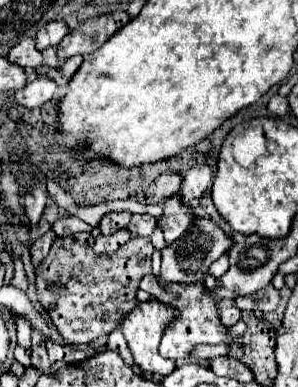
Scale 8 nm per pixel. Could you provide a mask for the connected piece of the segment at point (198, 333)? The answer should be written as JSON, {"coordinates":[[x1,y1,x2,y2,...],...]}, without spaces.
{"coordinates":[[145,275,141,279,139,289,149,291,155,299,159,299,159,301,163,301,167,305,173,305,179,311,179,317,167,327,167,331,165,331,165,335,161,339,161,345,159,345,161,357,173,359,173,361,183,361,183,359,189,359,193,349,197,345,201,345,201,343,207,343,207,345,225,343,227,347,231,347,231,343,239,339,239,337,233,337,229,333,229,329,221,323,219,309,217,309,213,297,209,297,209,293,205,291,205,287,201,283,197,283,197,285,169,285,167,289,163,289,157,283,155,275]]}

